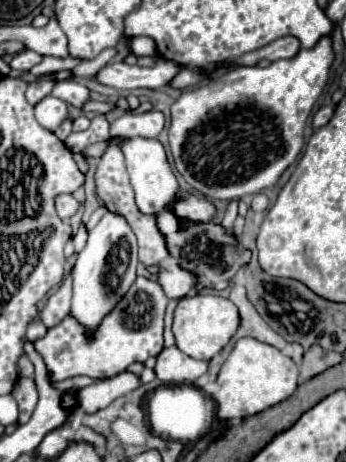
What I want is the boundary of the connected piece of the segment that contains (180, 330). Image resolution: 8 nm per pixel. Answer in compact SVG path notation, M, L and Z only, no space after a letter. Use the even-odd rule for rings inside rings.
M217 295L183 297L173 313L173 335L177 341L175 345L193 359L209 361L229 343L229 339L237 331L237 325L239 325L239 313L229 299Z

